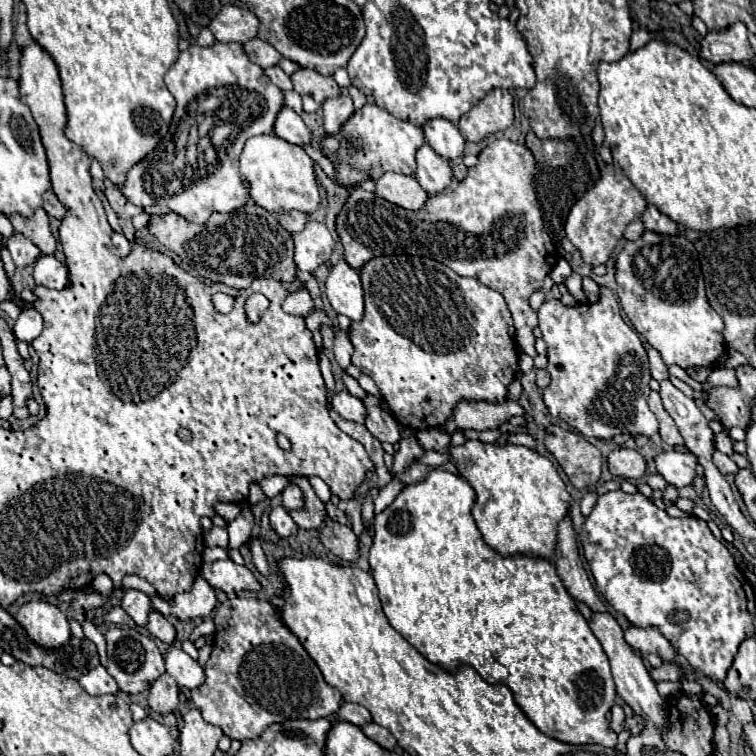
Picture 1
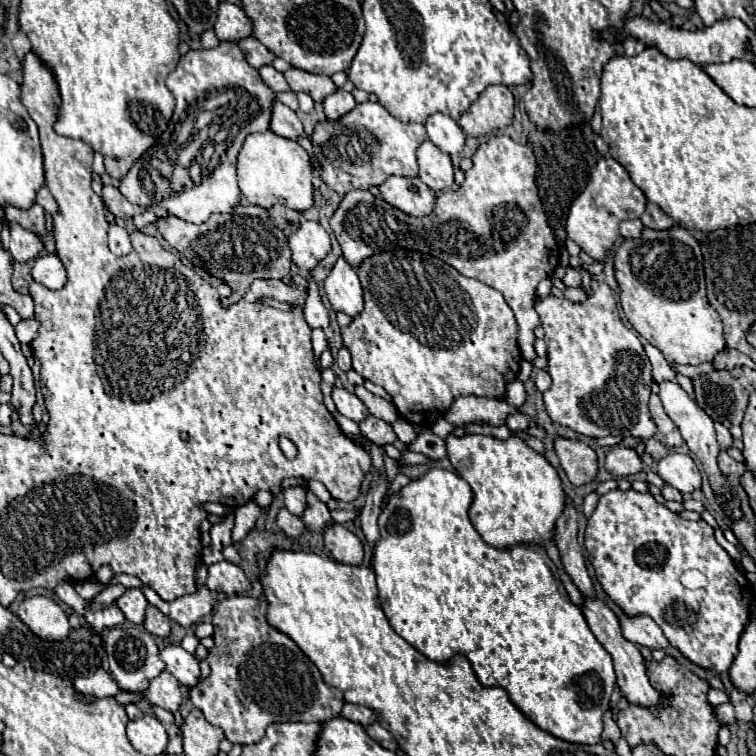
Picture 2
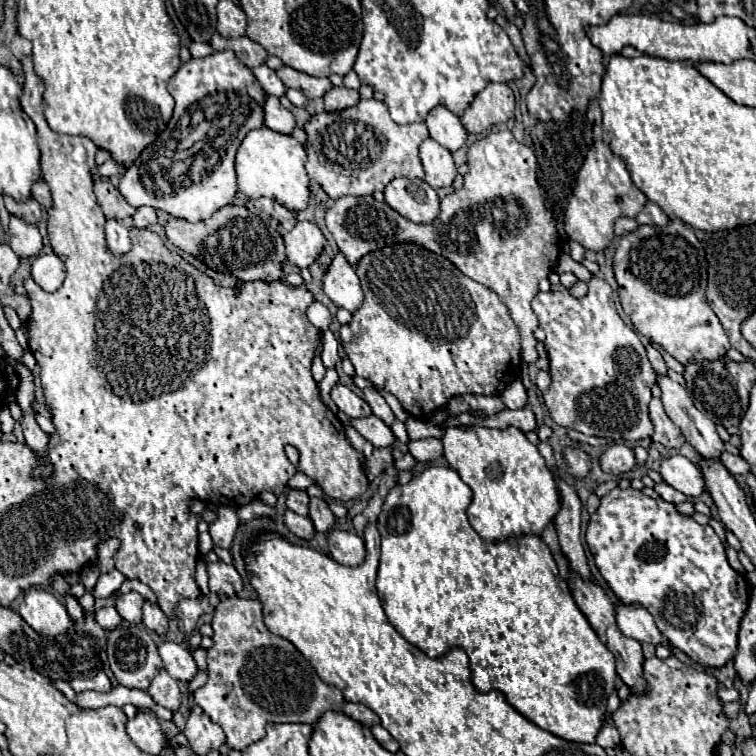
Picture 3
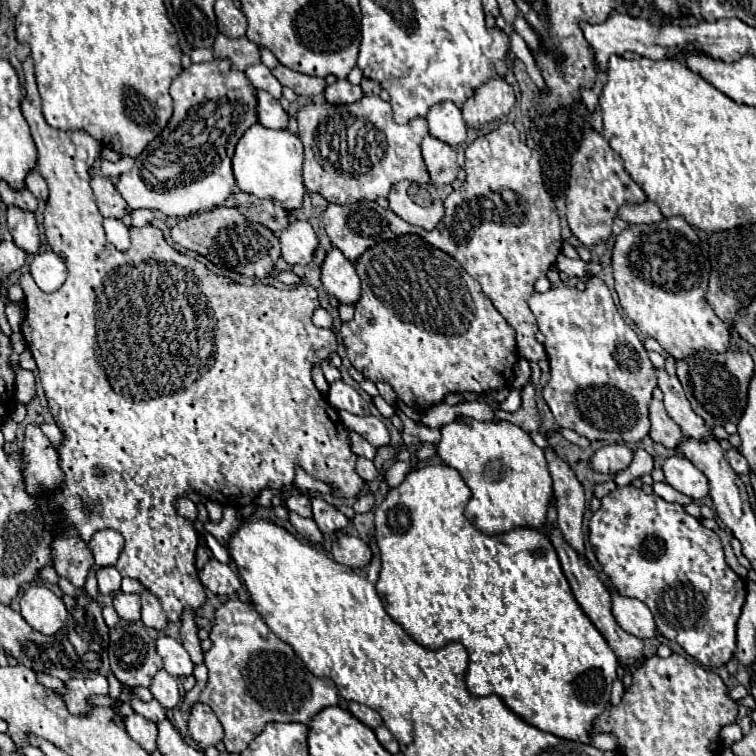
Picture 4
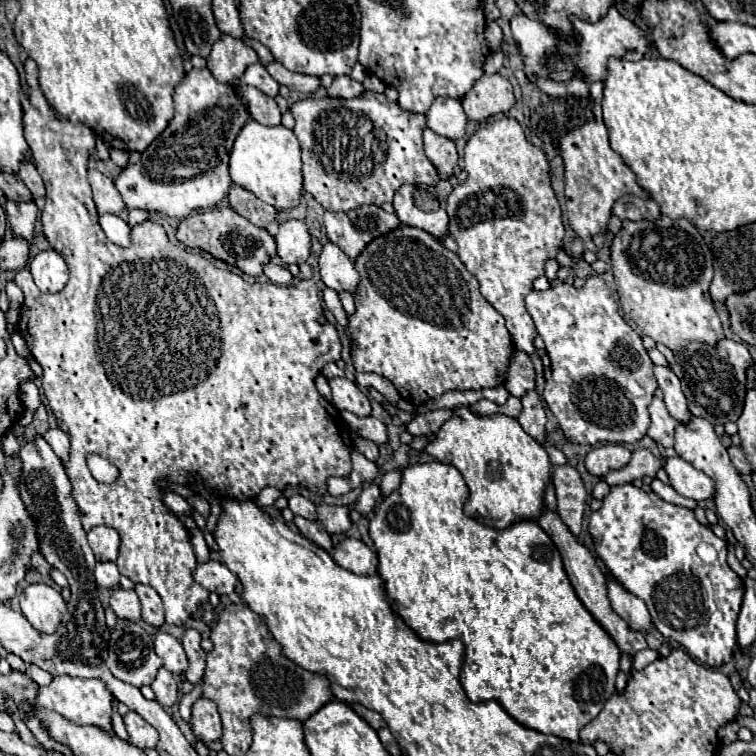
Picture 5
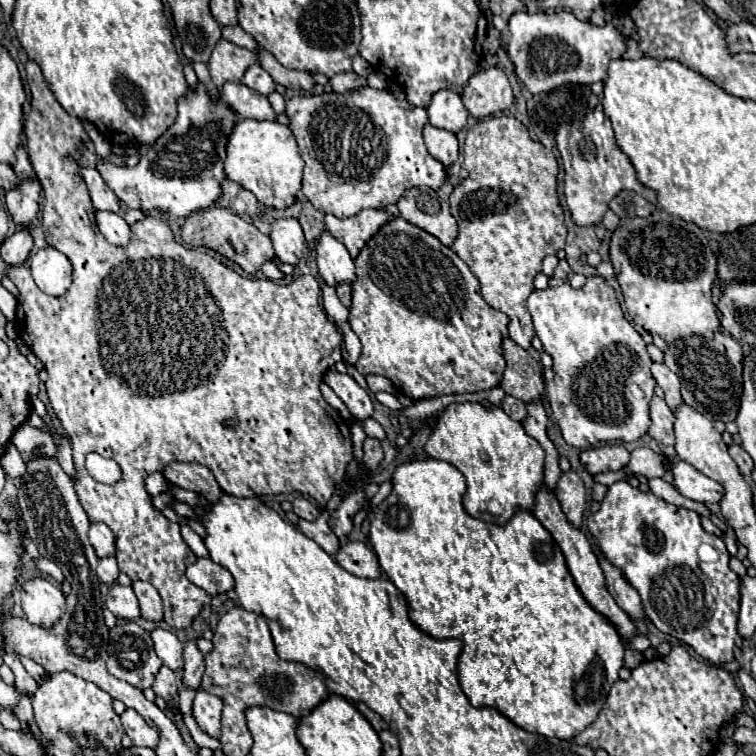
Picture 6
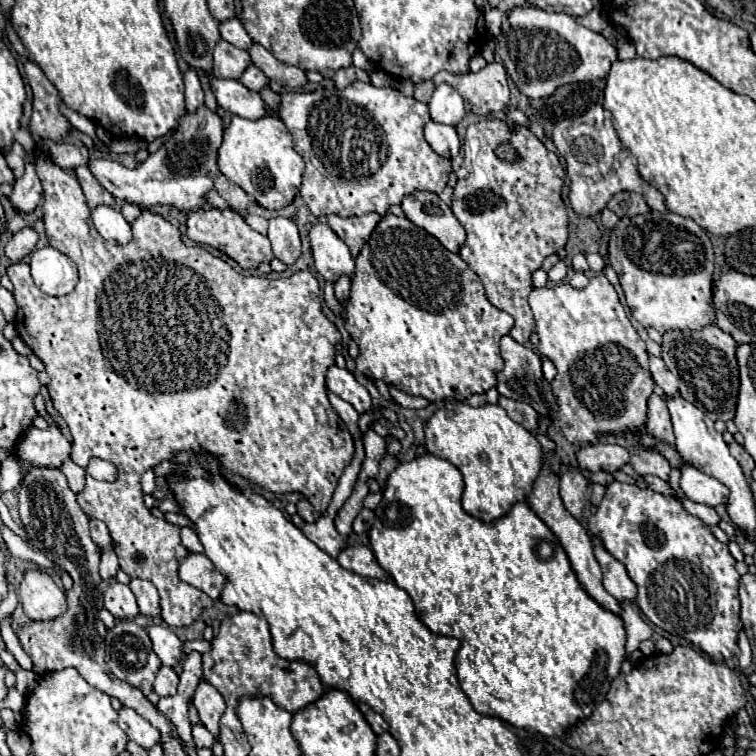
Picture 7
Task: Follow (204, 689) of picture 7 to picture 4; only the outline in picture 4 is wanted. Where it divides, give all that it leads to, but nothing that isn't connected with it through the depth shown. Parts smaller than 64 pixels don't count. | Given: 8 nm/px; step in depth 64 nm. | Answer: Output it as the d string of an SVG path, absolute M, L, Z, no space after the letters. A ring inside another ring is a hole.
M196 702L190 710L188 732L202 746L202 750L206 746L214 746L224 736L218 716L214 714L214 710L208 704L202 704L202 702Z

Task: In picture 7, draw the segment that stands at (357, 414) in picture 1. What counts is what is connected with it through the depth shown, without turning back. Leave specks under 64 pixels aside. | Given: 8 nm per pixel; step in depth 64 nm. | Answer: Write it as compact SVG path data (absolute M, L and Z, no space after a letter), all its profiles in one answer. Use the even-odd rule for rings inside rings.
M336 364L330 366L326 372L326 386L330 392L350 402L360 414L372 408L368 390L354 378L354 374L348 368L338 368Z

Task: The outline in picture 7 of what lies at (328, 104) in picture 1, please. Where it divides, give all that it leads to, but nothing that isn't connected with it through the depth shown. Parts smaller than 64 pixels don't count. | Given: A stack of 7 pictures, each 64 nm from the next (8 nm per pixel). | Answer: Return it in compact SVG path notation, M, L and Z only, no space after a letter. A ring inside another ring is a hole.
M348 66L348 68L340 68L336 74L334 74L334 84L336 88L346 88L348 84L352 84L354 80L364 80L364 82L370 82L370 78L367 72L356 66Z

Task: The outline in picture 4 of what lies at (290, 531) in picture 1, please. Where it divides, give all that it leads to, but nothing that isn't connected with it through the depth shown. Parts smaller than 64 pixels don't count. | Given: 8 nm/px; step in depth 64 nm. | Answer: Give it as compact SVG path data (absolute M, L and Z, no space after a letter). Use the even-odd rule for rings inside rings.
M290 512L290 522L309 542L316 544L323 541L323 534L318 526L314 524L312 518L304 518L298 516L298 514L294 514L294 512Z

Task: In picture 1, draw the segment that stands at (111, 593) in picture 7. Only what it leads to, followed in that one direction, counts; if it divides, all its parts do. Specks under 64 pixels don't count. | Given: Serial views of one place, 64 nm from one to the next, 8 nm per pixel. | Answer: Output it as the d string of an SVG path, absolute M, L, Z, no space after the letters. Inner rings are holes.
M124 590L120 606L136 622L136 626L146 626L148 612L150 612L152 604L150 604L150 598L144 592L140 592L140 590Z

